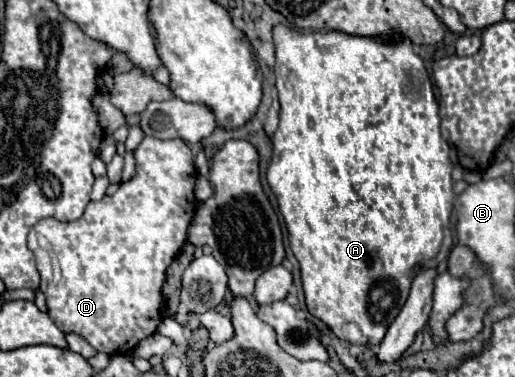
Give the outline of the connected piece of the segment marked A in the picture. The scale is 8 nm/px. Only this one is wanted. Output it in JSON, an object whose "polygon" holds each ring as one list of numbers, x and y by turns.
{"polygon":[[278,25,274,27,274,43,276,43,276,89,280,99,280,125,274,133,274,151,272,161,266,171,266,179,272,191,278,197,280,211,286,221,288,241,294,257,300,263,302,285,306,293,306,307,308,311,324,321,332,333,340,341,356,343,356,345,380,345,390,323,400,313,402,305,408,299,408,291,412,285,414,275,420,267,428,265,438,251,442,249,442,241,450,235,450,213,452,213,452,163,450,163,450,147,440,135,440,115,438,103,432,91,430,77,424,69,422,59,412,51,410,41,400,43,382,43,380,39,368,37,352,37,338,31,314,31,314,33,300,33,290,27]]}

